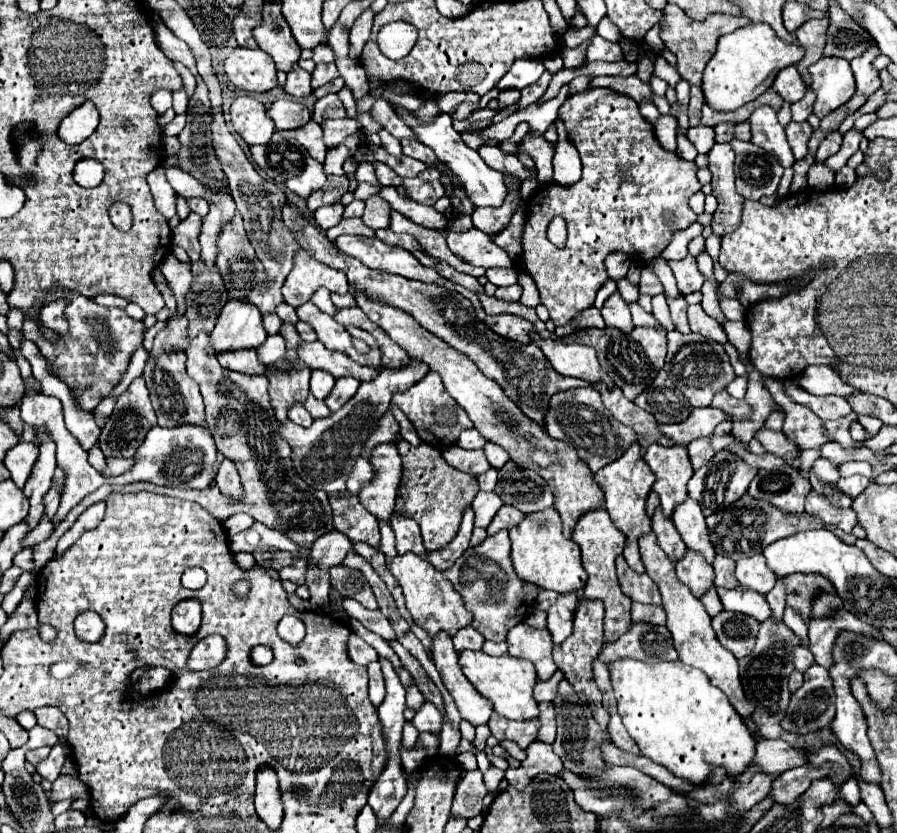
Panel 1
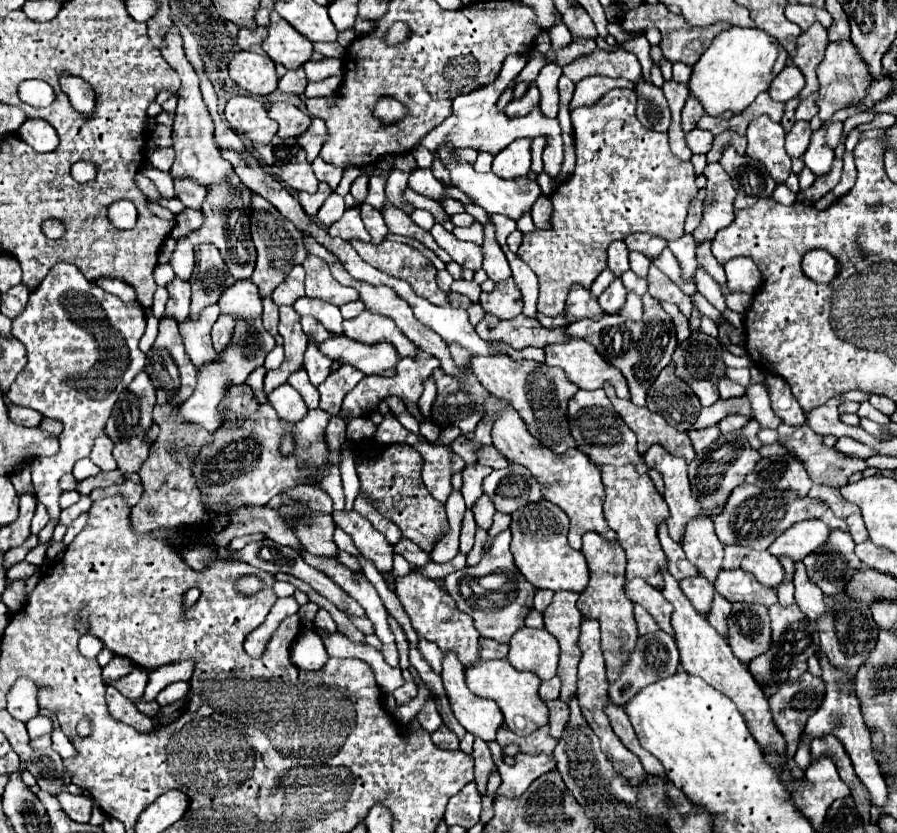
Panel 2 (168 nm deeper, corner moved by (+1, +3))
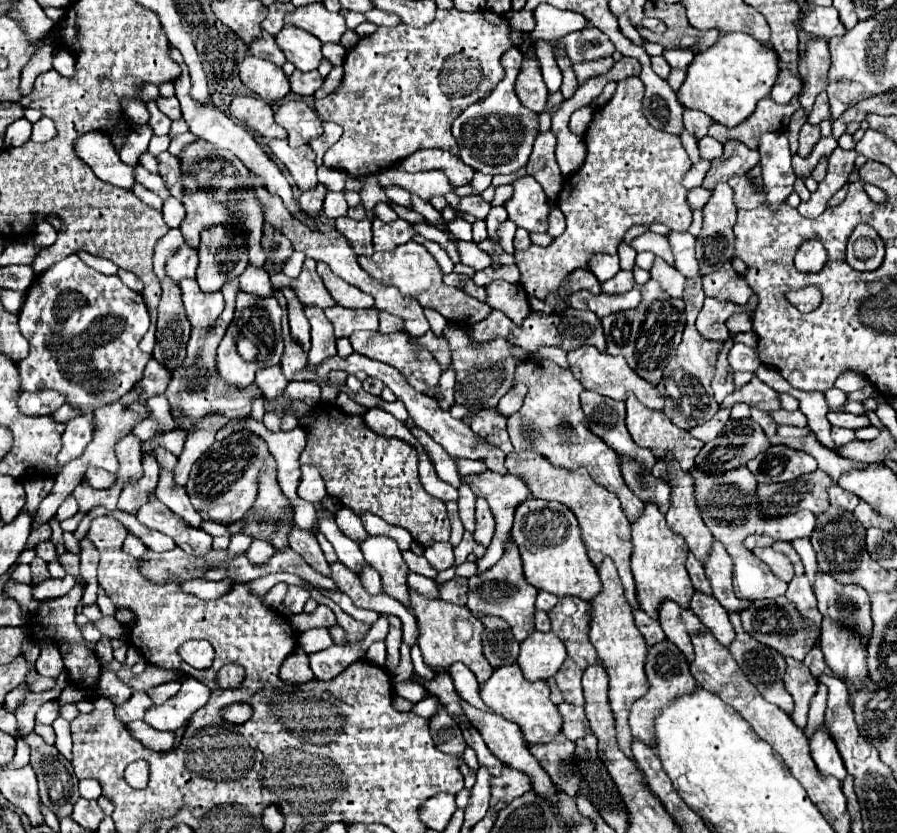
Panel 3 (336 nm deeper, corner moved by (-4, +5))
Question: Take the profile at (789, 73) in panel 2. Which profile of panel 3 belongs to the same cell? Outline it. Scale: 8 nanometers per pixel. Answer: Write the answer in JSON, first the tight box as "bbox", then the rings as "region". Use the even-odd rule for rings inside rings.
{"bbox":[771,68,803,104],"region":[[[783,68],[777,76],[777,82],[771,90],[771,98],[779,104],[787,104],[793,96],[797,96],[803,88],[803,82],[799,76],[793,76],[787,68]]]}

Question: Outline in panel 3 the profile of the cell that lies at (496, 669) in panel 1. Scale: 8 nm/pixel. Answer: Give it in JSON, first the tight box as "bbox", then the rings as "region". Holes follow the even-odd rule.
{"bbox":[481,664,563,744],"region":[[[517,664],[501,666],[493,672],[493,676],[481,688],[481,700],[503,718],[519,724],[527,744],[547,744],[553,742],[555,736],[561,732],[563,718],[557,706],[549,700],[549,686],[543,680],[529,682],[523,678],[521,668]]]}

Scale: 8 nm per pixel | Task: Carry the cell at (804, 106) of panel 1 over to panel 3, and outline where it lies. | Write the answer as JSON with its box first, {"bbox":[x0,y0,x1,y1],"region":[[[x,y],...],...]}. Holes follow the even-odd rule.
{"bbox":[807,92,831,124],"region":[[[821,92],[821,94],[817,96],[817,100],[815,100],[815,106],[813,106],[807,122],[809,122],[809,124],[819,124],[819,122],[823,122],[823,120],[829,120],[829,118],[831,118],[829,114],[831,114],[831,110],[829,110],[827,94]]]}

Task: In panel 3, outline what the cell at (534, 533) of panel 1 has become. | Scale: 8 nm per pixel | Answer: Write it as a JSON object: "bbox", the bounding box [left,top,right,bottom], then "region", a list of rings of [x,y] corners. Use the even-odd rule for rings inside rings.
{"bbox":[511,498,603,602],"region":[[[529,498],[515,510],[511,534],[521,552],[525,578],[537,590],[545,590],[555,596],[577,596],[587,602],[603,590],[597,568],[589,562],[587,548],[583,546],[577,518],[567,506]]]}

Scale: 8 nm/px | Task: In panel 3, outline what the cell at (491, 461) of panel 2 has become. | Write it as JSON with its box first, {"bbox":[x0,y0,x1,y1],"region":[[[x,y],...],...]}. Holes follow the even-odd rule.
{"bbox":[315,352,507,474],"region":[[[353,352],[353,354],[347,356],[347,358],[339,358],[339,356],[327,358],[327,362],[323,362],[323,366],[315,366],[315,370],[317,370],[319,376],[329,374],[331,370],[343,370],[343,372],[347,372],[347,374],[355,374],[355,372],[363,370],[367,376],[379,378],[387,388],[393,390],[393,394],[397,396],[397,400],[401,400],[401,402],[405,404],[405,408],[407,408],[409,416],[415,420],[415,424],[417,424],[421,430],[425,430],[435,442],[439,442],[451,456],[469,458],[469,460],[481,460],[481,462],[485,462],[487,468],[493,470],[493,472],[499,472],[499,474],[505,474],[505,472],[507,472],[505,466],[503,466],[505,454],[503,454],[497,446],[491,446],[489,442],[483,442],[483,438],[475,436],[475,432],[473,432],[463,420],[455,420],[455,418],[451,416],[449,410],[443,410],[443,408],[439,406],[439,402],[437,402],[435,398],[425,396],[425,394],[417,392],[413,386],[409,386],[409,382],[403,378],[403,374],[401,374],[399,370],[395,370],[393,366],[387,366],[387,364],[383,364],[383,362],[371,360],[371,358],[365,358],[363,354],[355,354],[355,352]]]}

